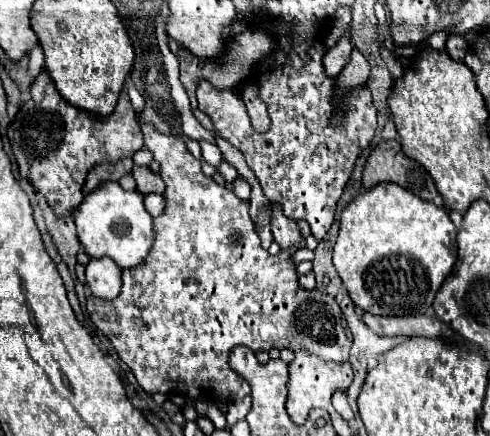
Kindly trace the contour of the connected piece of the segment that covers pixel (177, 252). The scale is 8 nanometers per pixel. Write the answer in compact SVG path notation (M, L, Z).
M142 123L142 133L144 145L160 163L160 175L166 181L166 207L160 219L154 221L154 245L136 269L122 271L122 291L116 299L104 301L88 297L92 323L112 341L142 389L146 393L168 393L176 389L190 399L242 399L250 393L250 385L228 367L228 355L236 345L246 345L252 351L270 351L272 347L292 349L318 355L326 361L348 361L352 333L340 305L320 289L306 291L300 287L296 263L292 261L298 249L286 249L272 257L260 245L260 237L248 215L248 201L238 199L232 191L206 177L200 159L196 159L178 137L160 133L152 123Z

